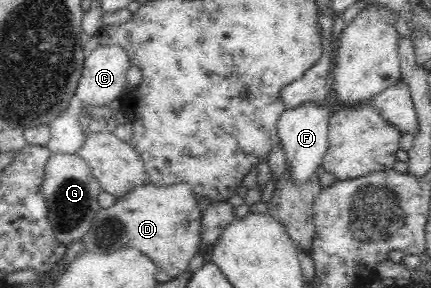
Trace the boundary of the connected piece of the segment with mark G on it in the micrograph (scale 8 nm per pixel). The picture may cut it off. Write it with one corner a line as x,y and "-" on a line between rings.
52,153
45,169
41,192
48,204
48,220
56,239
66,246
73,240
81,240
91,220
102,210
98,203
102,192
99,182
79,155

